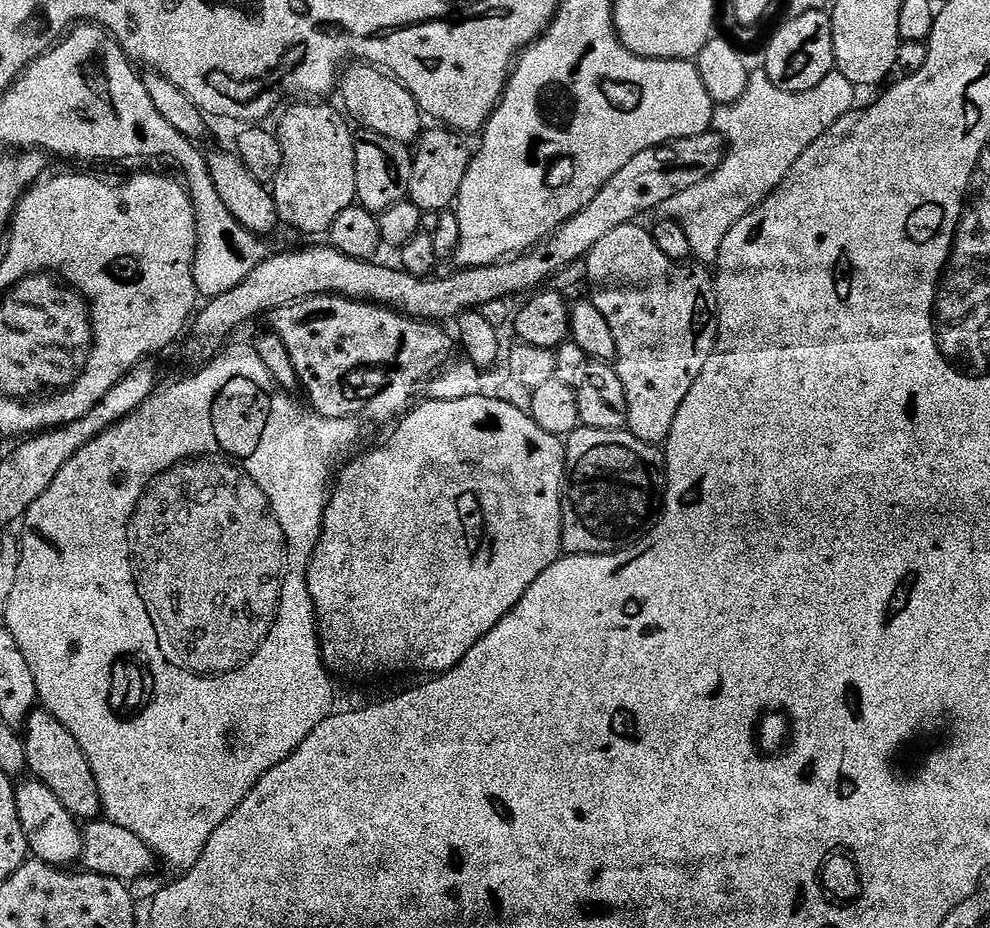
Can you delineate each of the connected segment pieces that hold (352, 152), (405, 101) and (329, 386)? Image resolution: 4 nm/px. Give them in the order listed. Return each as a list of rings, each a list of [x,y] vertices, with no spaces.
[[[296,102],[293,108],[283,109],[278,135],[282,146],[282,166],[270,191],[281,221],[308,236],[323,237],[334,226],[334,218],[342,210],[353,207],[356,198],[356,136],[348,129],[349,121],[343,111],[335,112],[328,102]]]
[[[356,62],[351,66],[353,68],[343,69],[338,80],[338,93],[340,92],[341,98],[344,99],[343,107],[347,115],[353,121],[356,119],[361,124],[361,129],[377,132],[386,138],[394,138],[409,146],[415,145],[425,131],[426,117],[421,112],[414,94],[410,94],[404,84],[379,66],[367,62]]]
[[[312,296],[308,300],[299,300],[297,304],[291,304],[289,308],[279,308],[271,317],[274,327],[274,335],[286,346],[288,356],[292,360],[292,365],[296,371],[296,378],[299,387],[304,387],[304,392],[308,395],[311,411],[324,419],[346,418],[347,416],[360,416],[364,422],[373,420],[376,424],[391,425],[397,418],[403,417],[409,411],[410,403],[408,399],[419,390],[420,384],[427,385],[434,376],[437,375],[449,363],[448,355],[454,348],[454,340],[443,332],[441,325],[427,320],[415,320],[413,316],[405,316],[403,312],[397,312],[394,308],[386,308],[383,304],[374,304],[363,300],[347,300],[344,296]]]

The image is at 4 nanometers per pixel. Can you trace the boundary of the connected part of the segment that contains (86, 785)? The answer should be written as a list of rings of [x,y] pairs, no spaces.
[[[43,706],[28,716],[22,729],[22,739],[26,750],[27,771],[35,779],[41,780],[47,789],[70,810],[77,821],[95,820],[102,812],[102,798],[98,794],[98,782],[94,778],[94,770],[90,770],[90,762],[86,754],[82,754],[82,746],[78,746],[74,734],[54,718]]]

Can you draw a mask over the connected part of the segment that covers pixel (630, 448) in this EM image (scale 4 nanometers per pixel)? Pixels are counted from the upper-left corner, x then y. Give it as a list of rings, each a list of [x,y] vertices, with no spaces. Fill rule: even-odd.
[[[579,427],[571,436],[567,437],[564,449],[564,475],[566,477],[566,491],[563,493],[564,525],[562,526],[561,549],[570,556],[609,556],[611,552],[620,552],[629,544],[640,539],[649,531],[654,517],[658,512],[658,492],[656,496],[656,480],[663,481],[666,476],[666,461],[664,453],[659,447],[642,442],[634,438],[627,430],[615,432],[614,430],[594,430],[593,428]]]

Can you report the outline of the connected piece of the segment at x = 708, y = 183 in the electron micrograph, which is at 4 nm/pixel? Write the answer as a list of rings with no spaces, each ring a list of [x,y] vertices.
[[[756,70],[748,77],[748,85],[733,104],[721,104],[714,112],[714,128],[724,137],[726,151],[724,161],[710,174],[710,178],[702,178],[702,182],[694,182],[690,190],[682,190],[682,194],[674,194],[674,198],[666,198],[658,209],[659,215],[665,220],[678,222],[686,233],[686,239],[690,242],[692,256],[705,266],[715,265],[718,254],[722,250],[722,238],[730,234],[730,230],[750,210],[757,208],[762,201],[786,178],[786,174],[792,172],[794,162],[802,158],[802,154],[808,150],[811,144],[821,143],[826,134],[834,126],[834,122],[845,119],[848,113],[857,107],[857,85],[849,82],[843,74],[833,70],[814,86],[805,92],[787,92],[774,82],[763,70]]]

